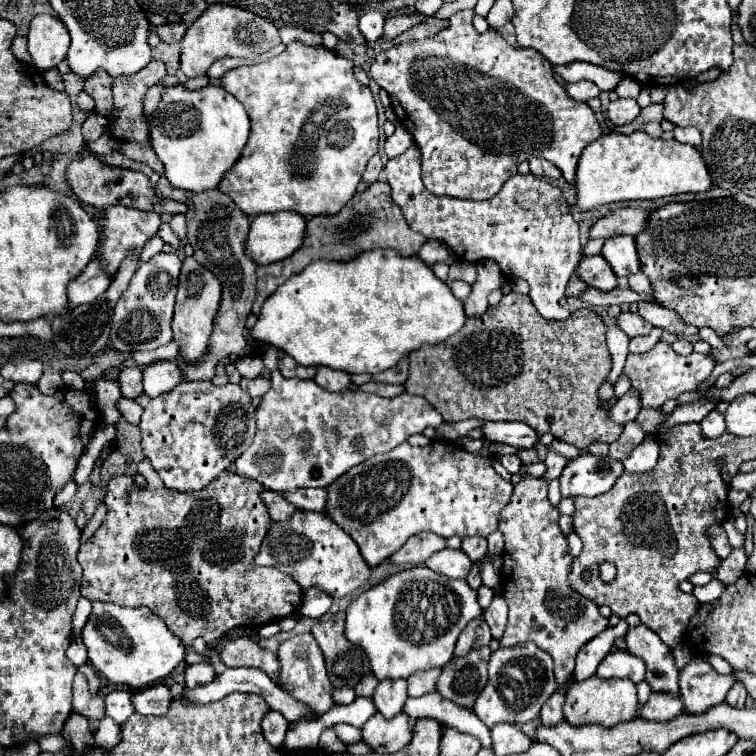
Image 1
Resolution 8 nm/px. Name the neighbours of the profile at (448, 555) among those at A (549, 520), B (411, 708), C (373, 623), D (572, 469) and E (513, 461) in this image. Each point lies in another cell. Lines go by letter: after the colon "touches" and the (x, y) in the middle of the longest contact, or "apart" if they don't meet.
A: apart
B: apart
C: touches (442, 574)
D: apart
E: apart

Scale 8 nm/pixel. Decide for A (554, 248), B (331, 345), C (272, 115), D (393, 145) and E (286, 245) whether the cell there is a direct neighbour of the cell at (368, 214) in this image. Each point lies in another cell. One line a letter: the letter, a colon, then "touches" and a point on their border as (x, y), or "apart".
A: touches (403, 214)
B: touches (334, 260)
C: touches (334, 213)
D: apart
E: touches (289, 254)

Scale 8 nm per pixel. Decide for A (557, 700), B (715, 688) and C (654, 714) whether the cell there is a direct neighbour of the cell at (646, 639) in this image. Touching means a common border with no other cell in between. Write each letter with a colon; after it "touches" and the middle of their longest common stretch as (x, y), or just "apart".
A: apart
B: touches (678, 681)
C: touches (665, 692)

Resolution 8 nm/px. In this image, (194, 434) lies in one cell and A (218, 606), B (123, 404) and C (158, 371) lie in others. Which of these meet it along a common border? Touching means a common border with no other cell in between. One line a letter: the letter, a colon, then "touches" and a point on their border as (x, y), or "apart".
A: touches (179, 490)
B: touches (141, 416)
C: touches (167, 390)

